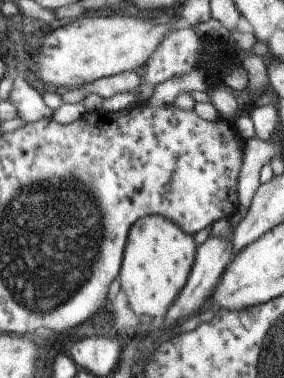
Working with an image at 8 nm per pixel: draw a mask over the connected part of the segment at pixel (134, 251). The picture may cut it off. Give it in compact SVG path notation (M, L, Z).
M148 215L148 217L142 219L133 227L126 245L125 258L123 259L122 270L118 280L121 284L121 289L127 297L128 306L135 315L161 319L169 313L170 307L189 283L194 263L197 260L198 249L194 235L182 231L176 223L166 219L166 217L162 217L162 215Z

